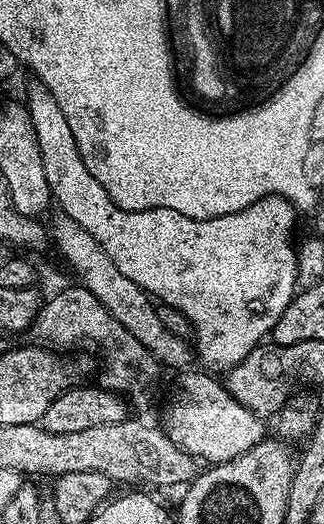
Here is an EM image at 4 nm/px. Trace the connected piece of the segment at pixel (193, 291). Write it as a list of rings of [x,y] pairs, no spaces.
[[[33,79],[30,82],[29,98],[24,98],[23,104],[29,108],[31,124],[35,126],[35,139],[39,139],[39,155],[43,155],[49,195],[58,205],[57,209],[79,223],[95,239],[122,275],[137,283],[142,291],[160,304],[175,307],[175,311],[183,311],[183,315],[187,315],[195,337],[197,333],[195,357],[197,361],[201,360],[202,370],[213,375],[228,374],[240,361],[247,359],[256,345],[270,336],[279,315],[283,315],[285,307],[293,302],[299,285],[299,249],[296,244],[293,246],[293,228],[297,225],[294,202],[285,196],[265,197],[238,213],[197,219],[170,209],[127,211],[110,199],[95,175],[85,170],[83,159],[75,147],[75,135],[71,135],[71,127],[67,127],[67,118],[59,103],[55,103],[55,95],[51,95],[40,81]]]

